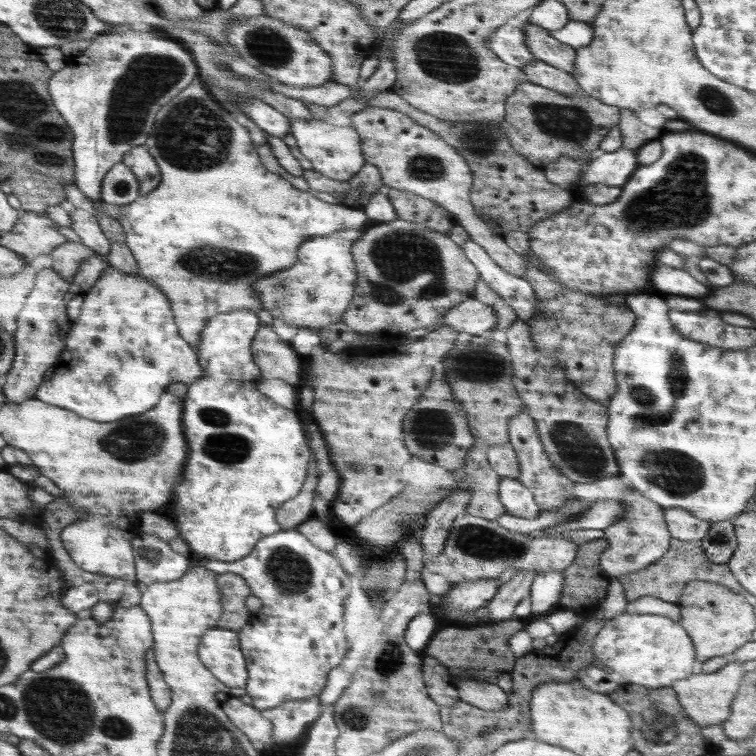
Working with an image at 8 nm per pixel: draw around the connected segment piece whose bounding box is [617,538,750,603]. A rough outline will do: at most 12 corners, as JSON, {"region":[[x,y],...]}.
{"region":[[672,538],[648,567],[620,575],[630,602],[675,603],[694,580],[750,599],[728,563],[710,562],[700,541]]}

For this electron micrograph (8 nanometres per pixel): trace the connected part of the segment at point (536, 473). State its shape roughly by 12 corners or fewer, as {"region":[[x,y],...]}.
{"region":[[520,412],[508,421],[518,480],[538,506],[574,499],[575,483],[550,464],[535,420]]}

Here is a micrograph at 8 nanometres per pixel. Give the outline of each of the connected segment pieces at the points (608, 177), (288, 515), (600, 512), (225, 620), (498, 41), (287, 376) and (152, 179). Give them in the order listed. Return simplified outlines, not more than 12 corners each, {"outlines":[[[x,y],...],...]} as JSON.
{"outlines":[[[622,148],[592,159],[571,187],[577,200],[590,184],[624,186],[637,152]],[[312,454],[296,500],[277,508],[281,530],[296,529],[313,517],[312,498],[320,472]],[[618,500],[596,502],[590,512],[548,530],[526,534],[559,536],[565,530],[604,530],[618,516]],[[240,574],[216,575],[218,627],[240,632],[251,612],[250,586]],[[503,24],[486,41],[506,64],[523,68],[536,56],[521,28]],[[259,322],[251,351],[264,380],[296,385],[300,355]],[[145,144],[121,161],[136,175],[140,196],[160,184],[160,169]]]}

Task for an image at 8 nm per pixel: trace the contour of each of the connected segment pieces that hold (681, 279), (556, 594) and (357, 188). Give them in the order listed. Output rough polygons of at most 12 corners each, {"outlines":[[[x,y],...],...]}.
{"outlines":[[[661,261],[652,268],[657,292],[702,300],[711,289]],[[564,570],[536,574],[530,585],[531,616],[559,607]],[[364,162],[348,182],[314,169],[302,170],[310,189],[332,194],[340,204],[364,210],[384,190],[374,164]]]}

